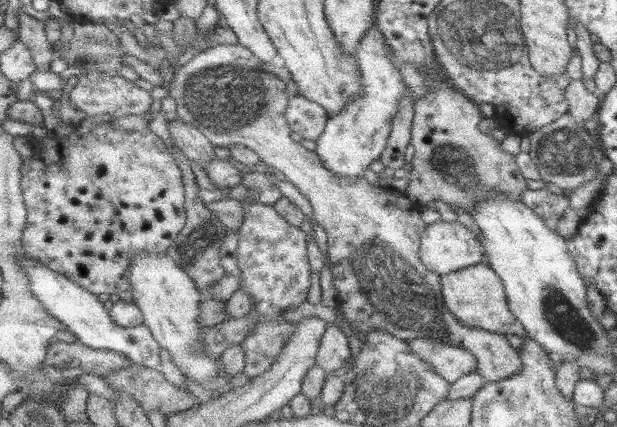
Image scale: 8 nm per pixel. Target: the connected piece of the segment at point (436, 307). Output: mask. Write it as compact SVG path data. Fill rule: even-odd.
M240 43L215 44L200 52L193 60L178 68L168 90L169 96L176 100L175 115L181 122L201 130L214 146L228 149L233 144L243 144L251 148L259 154L263 163L283 173L286 180L305 196L312 206L315 222L323 228L327 236L326 252L329 261L325 266L331 271L333 286L339 298L337 309L353 331L363 333L372 328L380 328L405 341L413 338L434 338L460 346L472 354L476 364L474 370L485 382L496 382L513 376L520 369L518 351L509 345L504 335L463 326L444 305L440 291L441 276L421 264L418 257L419 238L425 225L419 219L421 206L395 189L371 186L363 177L337 177L327 171L317 152L303 148L301 143L291 138L292 129L286 118L290 102L287 84L276 75L259 69L260 63L255 54Z

